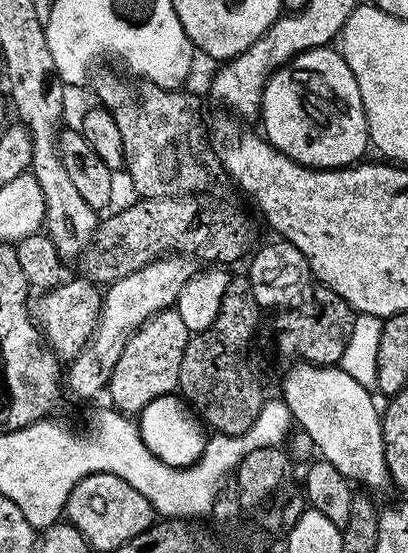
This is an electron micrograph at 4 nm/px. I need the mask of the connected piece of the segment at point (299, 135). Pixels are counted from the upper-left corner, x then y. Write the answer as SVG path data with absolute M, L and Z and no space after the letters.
M335 48L306 50L272 74L263 89L262 122L262 133L267 141L285 156L300 162L303 166L321 170L342 168L358 163L364 157L362 154L369 150L365 108L361 104L357 80L349 64L345 64L342 53Z

